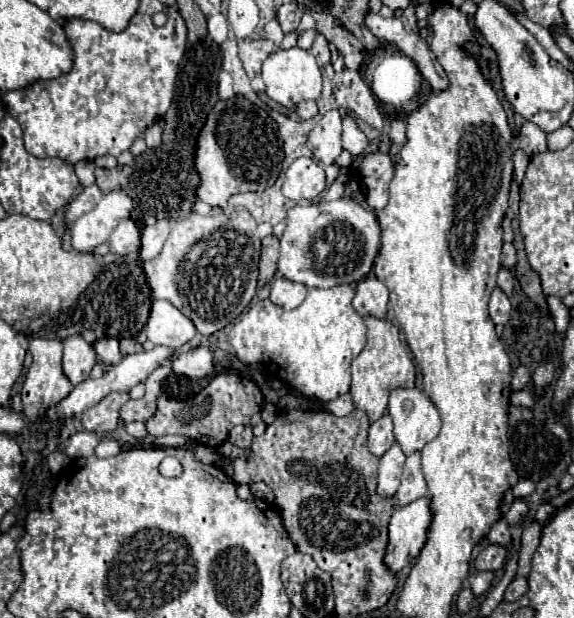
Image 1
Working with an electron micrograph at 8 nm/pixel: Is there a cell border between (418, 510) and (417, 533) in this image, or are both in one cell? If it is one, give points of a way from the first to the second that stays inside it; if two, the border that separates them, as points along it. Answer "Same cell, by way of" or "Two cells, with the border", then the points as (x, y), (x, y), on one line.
Same cell, by way of (417, 522)

